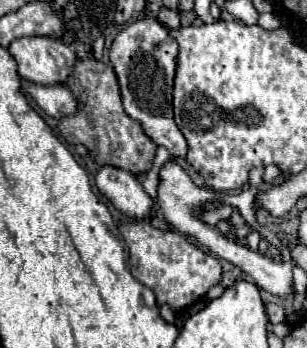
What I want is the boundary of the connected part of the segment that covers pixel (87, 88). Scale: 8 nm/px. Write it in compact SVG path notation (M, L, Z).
M95 56L79 58L67 76L65 86L73 92L77 100L77 112L59 120L59 132L69 144L83 144L89 156L103 164L121 168L133 176L143 176L151 170L157 144L143 132L143 126L125 114L121 102L119 80L113 66L95 60Z

